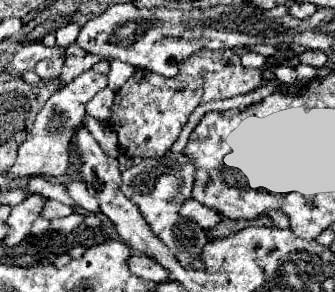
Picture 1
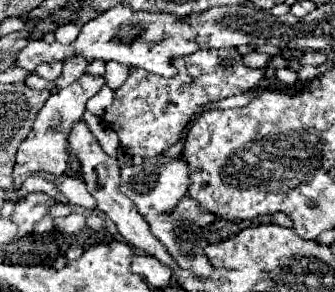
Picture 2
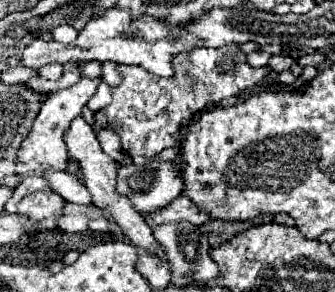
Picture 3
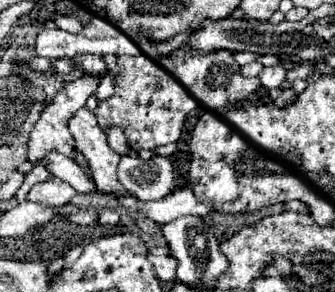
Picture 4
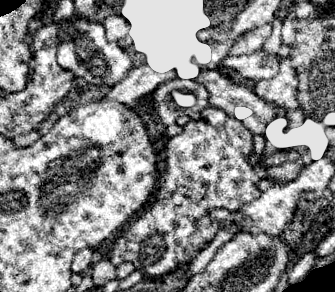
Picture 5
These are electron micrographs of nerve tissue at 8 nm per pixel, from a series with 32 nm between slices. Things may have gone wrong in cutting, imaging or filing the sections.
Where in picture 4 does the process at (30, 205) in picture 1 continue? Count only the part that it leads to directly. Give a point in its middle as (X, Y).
(52, 192)

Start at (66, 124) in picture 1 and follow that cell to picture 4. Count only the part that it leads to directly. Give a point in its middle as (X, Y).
(51, 133)

